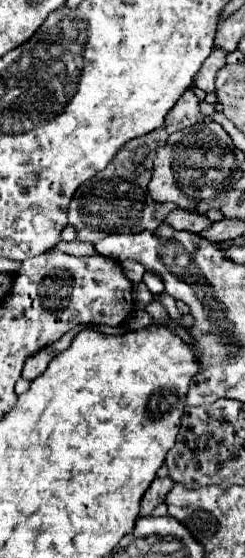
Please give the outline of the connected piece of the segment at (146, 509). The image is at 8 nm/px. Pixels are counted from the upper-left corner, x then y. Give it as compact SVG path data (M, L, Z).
M157 477L151 483L151 487L147 489L147 493L143 495L143 499L141 499L141 511L139 511L139 515L151 515L153 509L159 503L165 501L165 495L171 491L171 487L173 487L173 481L169 477L165 477L165 479Z

